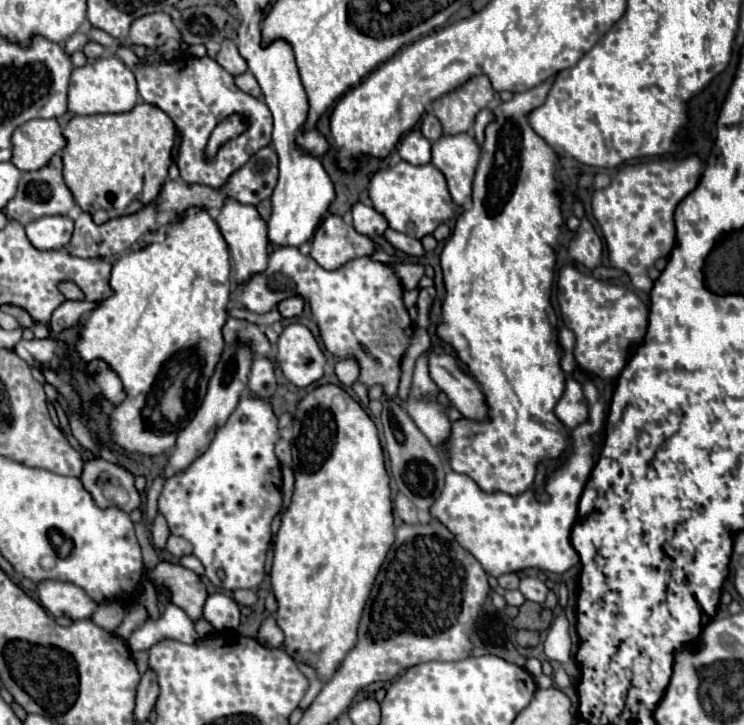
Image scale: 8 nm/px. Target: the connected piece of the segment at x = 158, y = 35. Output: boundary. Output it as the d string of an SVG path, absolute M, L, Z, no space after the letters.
M164 12L148 14L138 20L134 20L130 28L130 42L132 44L142 44L152 50L162 48L166 42L182 42L182 34L174 26L172 18Z

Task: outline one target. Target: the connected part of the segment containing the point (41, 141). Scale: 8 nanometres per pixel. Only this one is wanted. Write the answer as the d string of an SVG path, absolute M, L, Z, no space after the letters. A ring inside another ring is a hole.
M28 120L12 134L12 164L26 170L40 170L66 144L56 120Z

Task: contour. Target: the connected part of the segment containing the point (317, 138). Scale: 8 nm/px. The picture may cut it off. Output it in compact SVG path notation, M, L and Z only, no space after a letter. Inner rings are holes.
M310 128L310 130L300 132L300 134L296 136L296 144L302 146L302 148L306 148L306 150L310 150L314 156L322 156L322 154L326 152L326 148L328 148L326 138L320 136L320 134L316 132L316 128Z

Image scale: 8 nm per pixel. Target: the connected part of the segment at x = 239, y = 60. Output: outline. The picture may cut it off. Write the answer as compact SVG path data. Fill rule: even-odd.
M232 40L222 42L222 48L220 48L218 56L216 56L216 62L226 72L230 72L232 76L240 76L240 74L244 74L248 70L246 60L240 56L240 52L238 52L238 48L236 48L236 44Z

